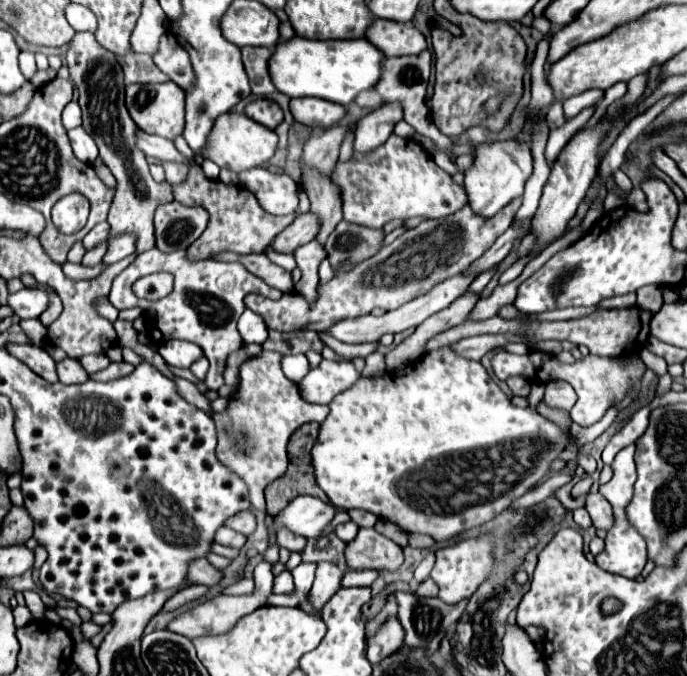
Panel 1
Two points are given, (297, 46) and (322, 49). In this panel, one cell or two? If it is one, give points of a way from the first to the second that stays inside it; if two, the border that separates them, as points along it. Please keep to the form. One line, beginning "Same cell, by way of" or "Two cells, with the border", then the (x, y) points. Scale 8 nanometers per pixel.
Same cell, by way of (313, 48)

